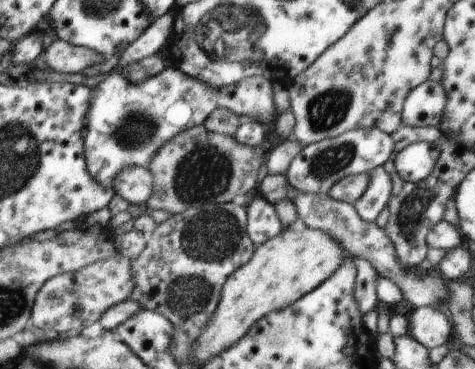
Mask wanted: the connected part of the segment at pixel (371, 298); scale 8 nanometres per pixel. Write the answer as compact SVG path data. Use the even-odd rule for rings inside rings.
M352 257L352 261L356 263L356 281L354 286L354 299L360 307L360 313L364 315L368 311L376 309L379 297L376 293L376 279L378 273L370 261L360 259L360 257Z

